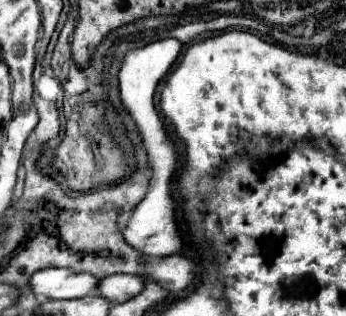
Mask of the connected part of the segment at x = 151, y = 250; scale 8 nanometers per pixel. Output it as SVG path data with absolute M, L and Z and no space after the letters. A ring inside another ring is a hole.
M160 39L160 41L152 41L152 43L144 45L144 47L136 47L124 55L122 67L118 73L118 89L120 89L122 105L138 127L144 151L148 155L148 167L152 171L148 193L136 205L132 217L128 219L126 227L122 229L122 237L130 247L138 249L146 257L164 257L170 253L178 253L184 245L178 229L176 229L176 219L174 219L176 205L172 199L172 179L174 179L176 167L178 167L176 149L164 131L162 117L154 109L156 85L168 73L172 63L176 61L180 49L182 49L182 43L178 39Z

